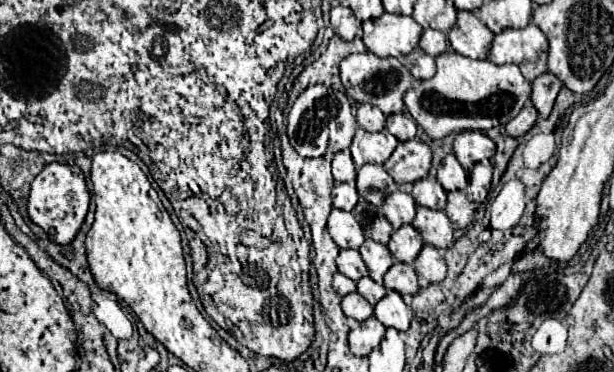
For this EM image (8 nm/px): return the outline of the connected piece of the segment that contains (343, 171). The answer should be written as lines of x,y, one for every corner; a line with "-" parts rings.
341,150
332,160
331,171
337,182
355,182
355,164
349,150

